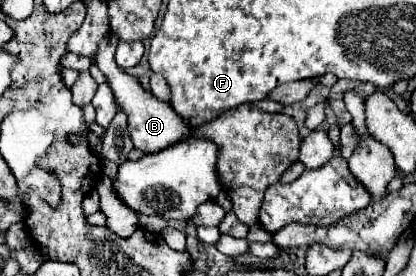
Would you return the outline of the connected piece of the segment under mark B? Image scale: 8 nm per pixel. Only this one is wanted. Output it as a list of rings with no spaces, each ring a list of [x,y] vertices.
[[[109,33],[109,35],[99,43],[99,51],[97,51],[97,55],[95,55],[95,63],[97,63],[97,67],[101,69],[101,73],[107,77],[107,85],[111,87],[119,109],[123,109],[123,113],[127,113],[129,135],[131,135],[133,145],[135,145],[137,149],[141,149],[143,153],[155,153],[155,151],[161,151],[161,149],[165,149],[165,147],[181,141],[181,139],[189,133],[187,123],[175,113],[175,109],[171,109],[169,103],[159,101],[151,91],[145,91],[145,89],[141,87],[139,79],[131,77],[131,75],[125,73],[119,65],[115,65],[113,53],[115,53],[117,41],[119,41],[119,39],[115,37],[115,33]]]

